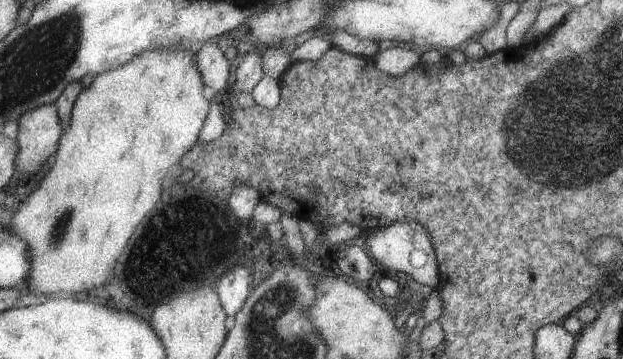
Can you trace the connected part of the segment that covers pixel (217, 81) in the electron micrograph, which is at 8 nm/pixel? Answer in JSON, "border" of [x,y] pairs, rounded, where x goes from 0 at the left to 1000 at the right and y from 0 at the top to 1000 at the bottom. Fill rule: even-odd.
{"border":[[[337,111],[324,123],[318,139],[318,178],[334,240],[340,240],[347,256],[360,256],[366,245],[369,167],[360,156],[350,123],[340,123]]]}

